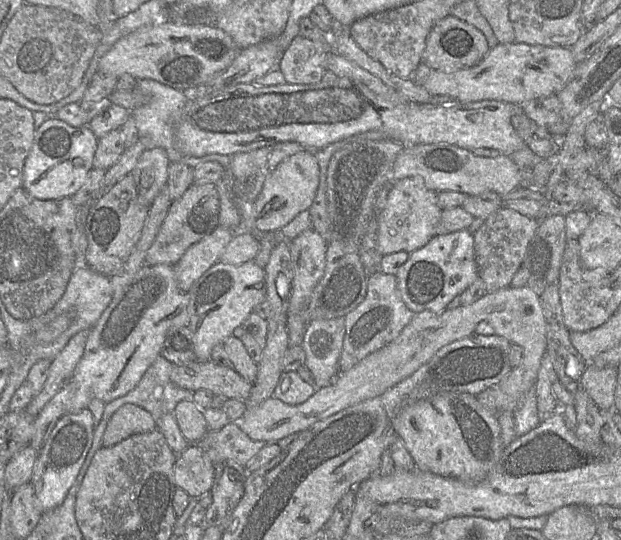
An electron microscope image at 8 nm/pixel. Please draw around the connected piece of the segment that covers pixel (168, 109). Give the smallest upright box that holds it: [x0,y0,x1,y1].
[130,79,231,169]

